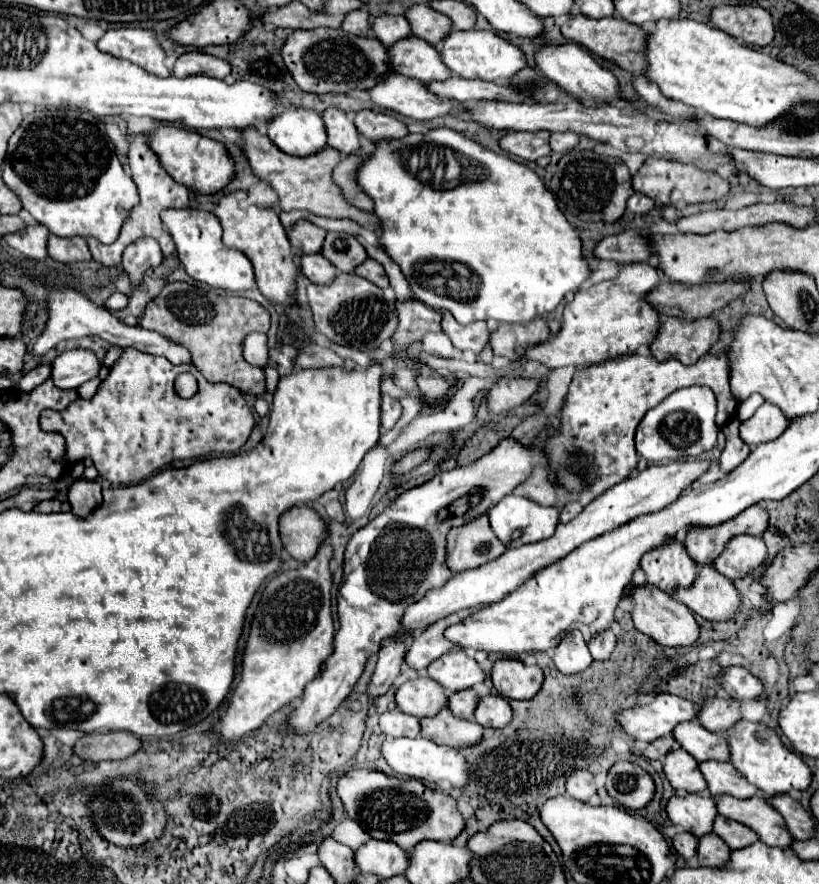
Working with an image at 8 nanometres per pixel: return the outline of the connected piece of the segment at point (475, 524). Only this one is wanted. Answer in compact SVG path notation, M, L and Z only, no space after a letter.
M482 514L470 524L452 528L448 532L448 554L446 562L452 572L464 572L478 568L504 552L502 542L494 538L488 516Z

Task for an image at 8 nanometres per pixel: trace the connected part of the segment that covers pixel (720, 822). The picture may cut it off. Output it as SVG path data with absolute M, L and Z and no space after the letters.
M726 816L716 818L714 834L718 834L728 846L732 846L732 850L746 848L746 846L750 846L750 844L754 844L758 840L758 834L752 828L740 824L740 822L732 820L732 818L726 818Z

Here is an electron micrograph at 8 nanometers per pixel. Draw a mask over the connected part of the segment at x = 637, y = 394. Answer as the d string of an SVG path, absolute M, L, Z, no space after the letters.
M724 352L714 356L706 354L694 366L682 366L678 360L658 362L652 356L632 354L630 358L616 358L614 362L604 362L602 366L590 366L574 372L568 394L562 402L558 430L548 434L544 444L548 468L552 470L556 484L568 492L578 492L600 476L618 474L620 478L628 478L638 464L634 448L634 432L638 422L668 394L692 384L708 386L716 394L716 426L722 428L734 418L738 404L730 394L728 358Z

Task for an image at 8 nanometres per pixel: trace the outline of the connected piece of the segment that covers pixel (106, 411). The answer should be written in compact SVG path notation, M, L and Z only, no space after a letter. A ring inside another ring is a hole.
M124 348L118 362L110 368L106 380L100 382L96 394L90 400L74 400L66 410L45 409L40 414L40 428L48 432L58 432L66 440L66 458L68 462L80 462L86 456L94 460L98 474L112 484L134 484L160 470L162 466L174 460L202 458L210 454L224 454L240 450L252 428L254 416L236 388L228 384L210 384L192 364L172 366L162 356L148 356L134 348ZM190 372L198 380L198 392L192 398L180 398L174 392L174 380L178 374Z

